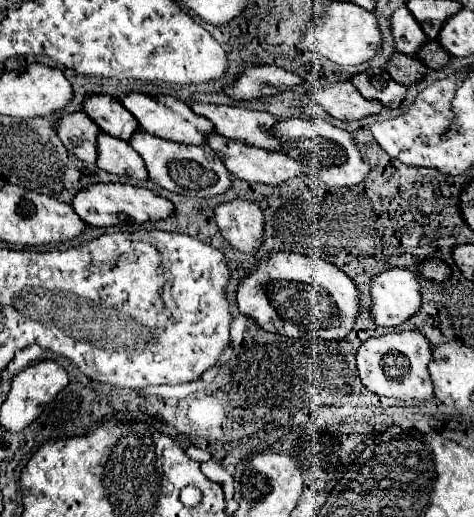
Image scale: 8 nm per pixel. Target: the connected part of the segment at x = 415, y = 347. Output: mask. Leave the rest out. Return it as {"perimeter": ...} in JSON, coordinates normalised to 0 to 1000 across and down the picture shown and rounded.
{"perimeter":[[[878,638],[785,650],[759,665],[751,685],[759,735],[781,758],[802,766],[827,766],[844,774],[903,774],[916,766],[899,712],[907,700],[907,677],[907,662]]]}

